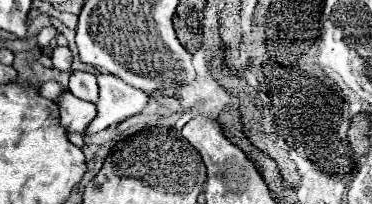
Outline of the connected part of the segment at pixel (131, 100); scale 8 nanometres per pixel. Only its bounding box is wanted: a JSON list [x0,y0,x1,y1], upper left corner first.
[86,74,148,134]

